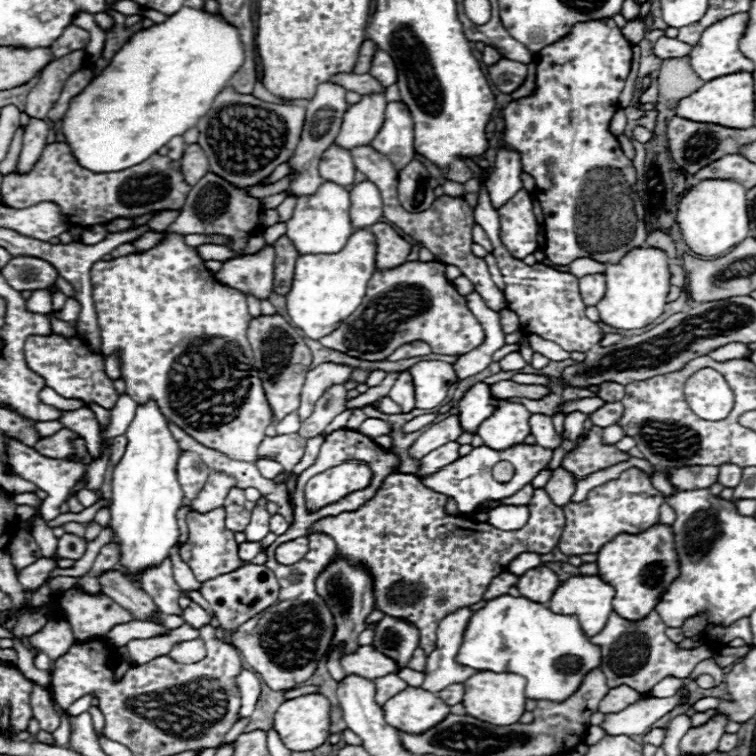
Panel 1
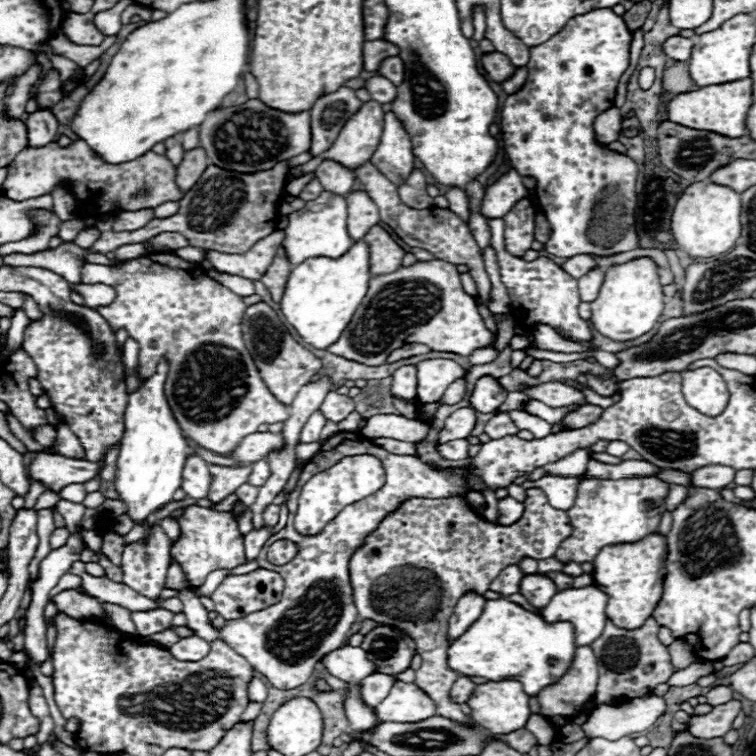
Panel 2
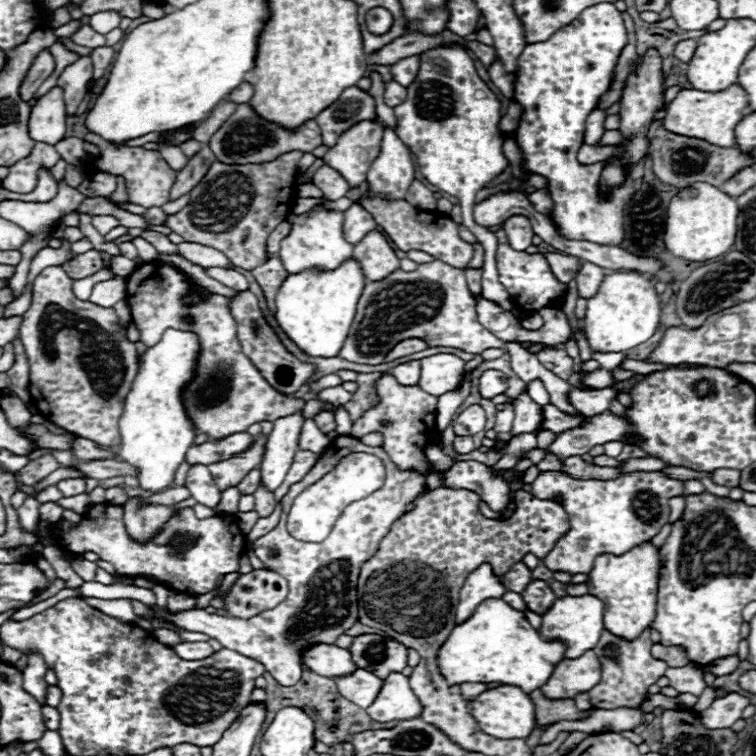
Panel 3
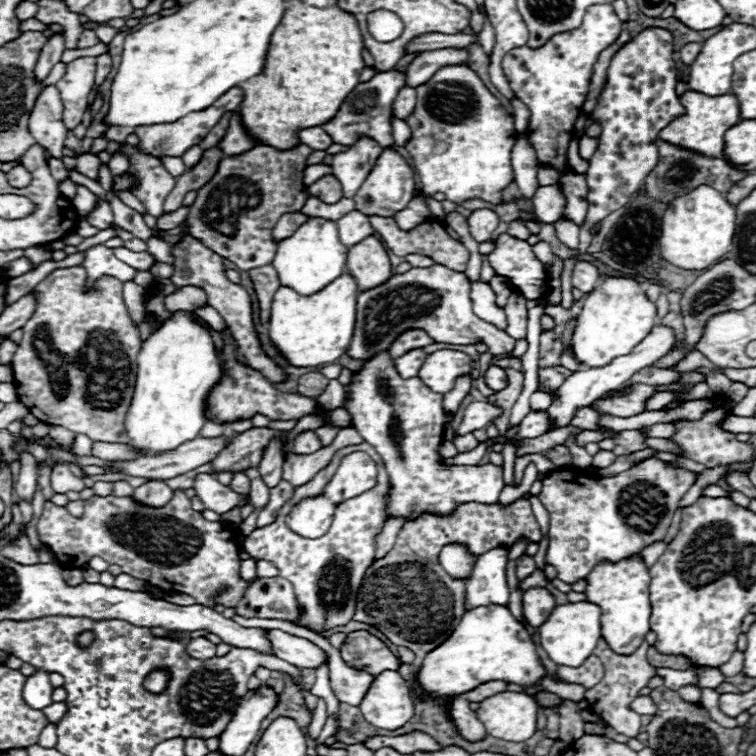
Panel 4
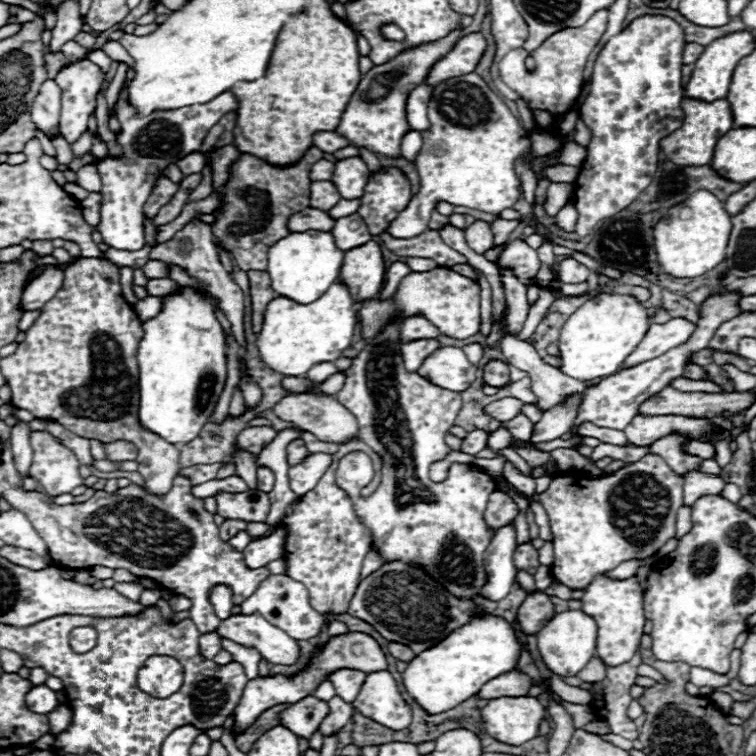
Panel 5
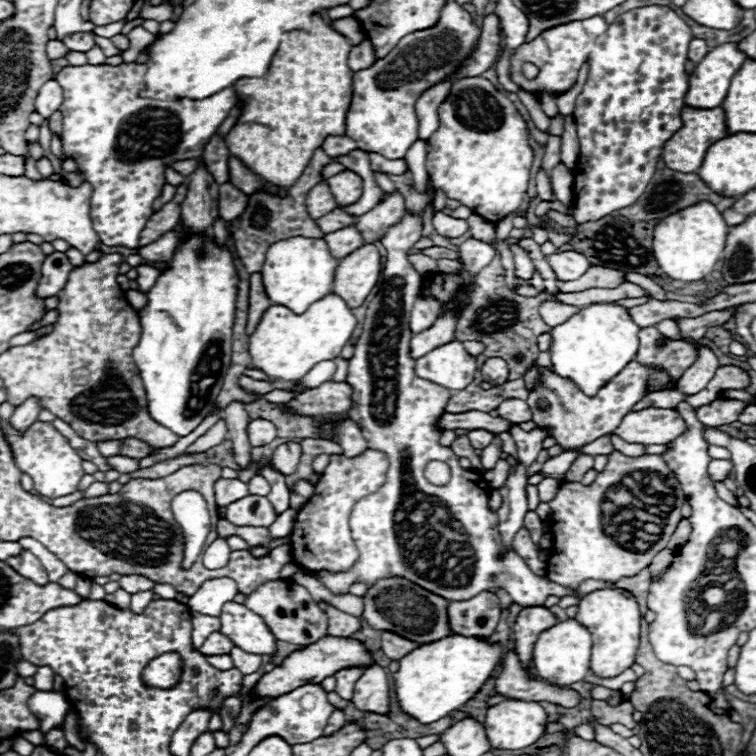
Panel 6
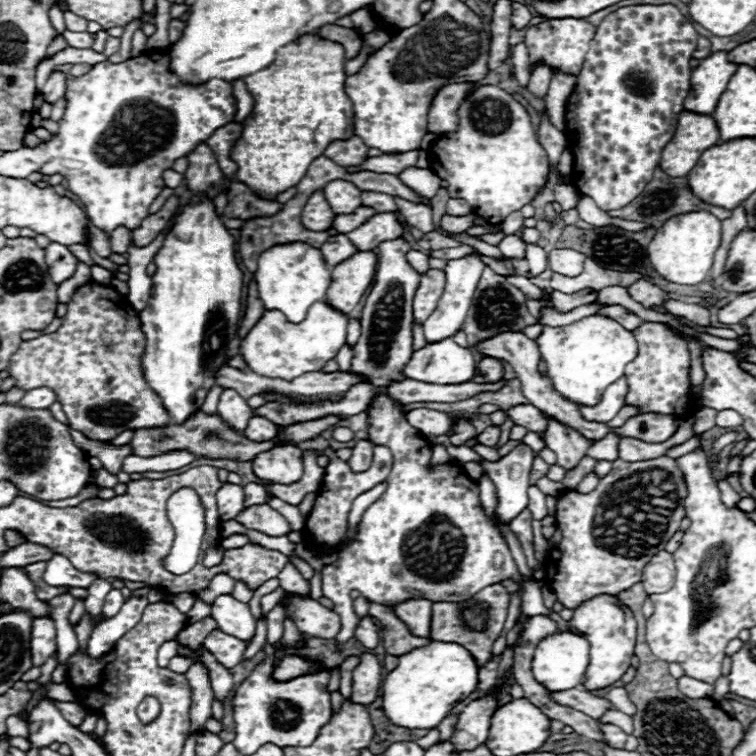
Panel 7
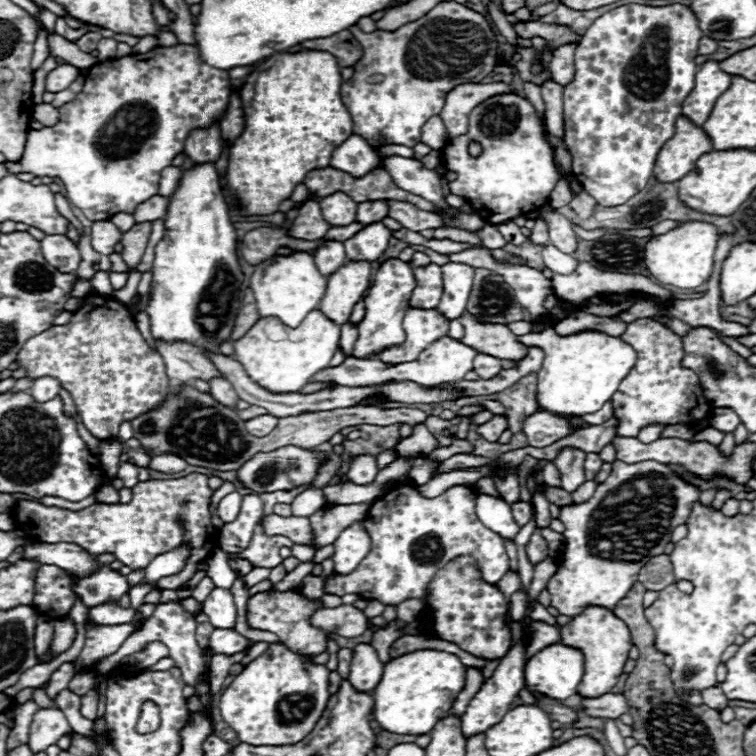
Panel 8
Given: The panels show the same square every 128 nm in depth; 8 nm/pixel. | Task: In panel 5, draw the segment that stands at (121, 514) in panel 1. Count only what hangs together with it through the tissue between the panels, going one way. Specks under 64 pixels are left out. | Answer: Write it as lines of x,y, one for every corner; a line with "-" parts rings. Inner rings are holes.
192,288
166,296
162,312
144,322
144,338
138,346
140,366
140,424
170,444
194,440
208,418
226,384
226,340
214,316
216,302
200,296

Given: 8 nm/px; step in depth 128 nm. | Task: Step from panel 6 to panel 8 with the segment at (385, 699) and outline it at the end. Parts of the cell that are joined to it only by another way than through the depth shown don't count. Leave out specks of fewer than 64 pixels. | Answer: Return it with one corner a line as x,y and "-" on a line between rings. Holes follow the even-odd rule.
358,644
354,648
354,656
350,662
350,676
348,682
358,692
370,692
382,678
384,664
380,662
376,650
370,644

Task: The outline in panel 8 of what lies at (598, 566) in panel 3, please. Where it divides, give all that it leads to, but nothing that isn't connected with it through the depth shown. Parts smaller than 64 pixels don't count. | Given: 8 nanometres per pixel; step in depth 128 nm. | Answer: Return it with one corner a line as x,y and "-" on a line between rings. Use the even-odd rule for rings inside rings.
588,606
582,614
572,618
570,624
560,628
560,642
568,646
578,646
584,654
584,676
578,686
578,694
584,698
596,698
606,692
610,692
618,676
622,674
622,668
628,660
628,650
632,648
632,636
628,626
608,608
604,606

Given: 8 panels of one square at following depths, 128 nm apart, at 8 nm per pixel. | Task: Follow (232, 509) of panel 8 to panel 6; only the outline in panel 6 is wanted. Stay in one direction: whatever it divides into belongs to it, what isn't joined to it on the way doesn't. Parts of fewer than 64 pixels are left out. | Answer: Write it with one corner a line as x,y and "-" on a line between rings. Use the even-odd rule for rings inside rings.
220,478
214,484
214,496
218,506
228,506
228,502
236,502
238,498
248,496
248,486
238,478
228,478
228,480

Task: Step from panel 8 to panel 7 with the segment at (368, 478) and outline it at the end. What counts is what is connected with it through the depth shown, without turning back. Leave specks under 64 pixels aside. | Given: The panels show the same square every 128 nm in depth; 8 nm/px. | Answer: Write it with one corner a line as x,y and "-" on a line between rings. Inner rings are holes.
358,440
356,446
352,448
352,456
350,456
350,466
352,470
360,472
360,470
366,470
372,462
372,444
368,440

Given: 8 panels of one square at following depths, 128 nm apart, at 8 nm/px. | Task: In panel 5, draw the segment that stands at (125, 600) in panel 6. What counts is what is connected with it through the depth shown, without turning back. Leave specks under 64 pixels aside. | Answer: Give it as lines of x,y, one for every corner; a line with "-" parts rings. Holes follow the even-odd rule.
116,582
114,584
114,590
120,590
120,594
124,594
126,598
138,600
140,594
144,592
144,586
138,584
138,582

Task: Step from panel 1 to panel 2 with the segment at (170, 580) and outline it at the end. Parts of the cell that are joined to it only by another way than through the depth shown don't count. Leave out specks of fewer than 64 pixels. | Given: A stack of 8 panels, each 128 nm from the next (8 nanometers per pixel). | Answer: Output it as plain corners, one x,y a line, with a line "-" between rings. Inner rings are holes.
154,526
146,544
136,542
124,548
122,554
124,584
154,602
166,588
168,566
170,566
170,540
160,526

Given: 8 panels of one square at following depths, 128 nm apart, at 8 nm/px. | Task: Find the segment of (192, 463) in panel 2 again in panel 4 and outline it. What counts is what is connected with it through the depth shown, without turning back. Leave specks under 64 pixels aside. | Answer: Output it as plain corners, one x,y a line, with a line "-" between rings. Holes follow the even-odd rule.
198,474
194,478
194,486
196,496
202,500
202,504
208,510
214,510
218,514
228,512
234,506
244,506
246,502
250,502
248,498
240,498
240,494
232,492
228,486
220,484
212,474

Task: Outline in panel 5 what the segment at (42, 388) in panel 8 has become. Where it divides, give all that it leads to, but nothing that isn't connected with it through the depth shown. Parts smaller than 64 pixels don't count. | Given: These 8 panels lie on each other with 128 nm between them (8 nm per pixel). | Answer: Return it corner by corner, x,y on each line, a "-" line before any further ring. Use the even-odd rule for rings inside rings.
20,422
12,428
12,450
14,450
14,464
20,472
22,480
28,478
32,466
32,446
30,446
30,430
26,422

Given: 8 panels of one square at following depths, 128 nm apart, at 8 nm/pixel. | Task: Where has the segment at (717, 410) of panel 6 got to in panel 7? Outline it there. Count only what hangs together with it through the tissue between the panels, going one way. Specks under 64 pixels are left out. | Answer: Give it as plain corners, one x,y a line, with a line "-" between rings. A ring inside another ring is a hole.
702,408
702,410
696,414
694,432
696,432
696,434
702,434
702,432
714,428
714,426
716,426
716,414
718,414
718,412
712,410
712,408

